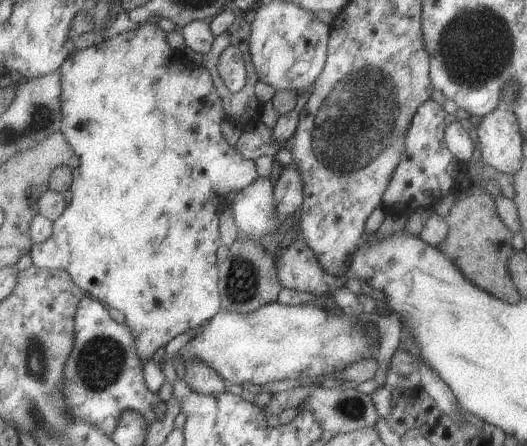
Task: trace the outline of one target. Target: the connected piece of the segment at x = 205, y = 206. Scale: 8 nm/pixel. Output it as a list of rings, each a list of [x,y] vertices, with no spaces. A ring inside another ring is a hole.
[[[142,23],[137,29],[111,36],[101,43],[77,50],[65,60],[59,69],[62,73],[62,132],[79,155],[81,165],[74,170],[72,183],[73,199],[65,213],[54,221],[54,232],[43,243],[33,244],[31,255],[34,264],[43,268],[65,269],[74,277],[89,295],[104,302],[108,307],[120,310],[126,318],[125,323],[133,330],[139,357],[143,363],[153,361],[157,349],[165,347],[177,335],[199,327],[203,321],[210,321],[223,307],[220,291],[220,264],[217,249],[221,243],[219,233],[219,203],[230,192],[238,192],[257,181],[259,175],[255,160],[247,160],[236,146],[227,141],[222,130],[222,121],[227,119],[223,99],[215,85],[210,69],[205,66],[187,67],[183,55],[177,55],[167,41],[167,33],[158,23]]]

